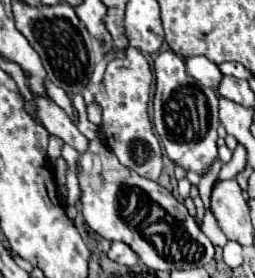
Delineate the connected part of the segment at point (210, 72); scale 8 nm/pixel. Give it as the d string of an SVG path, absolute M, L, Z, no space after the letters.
M203 55L189 57L189 59L185 59L185 63L187 63L187 73L191 77L195 77L199 83L203 83L205 87L209 87L213 91L219 89L219 83L223 79L223 73L219 71L219 67L215 63L211 63Z

